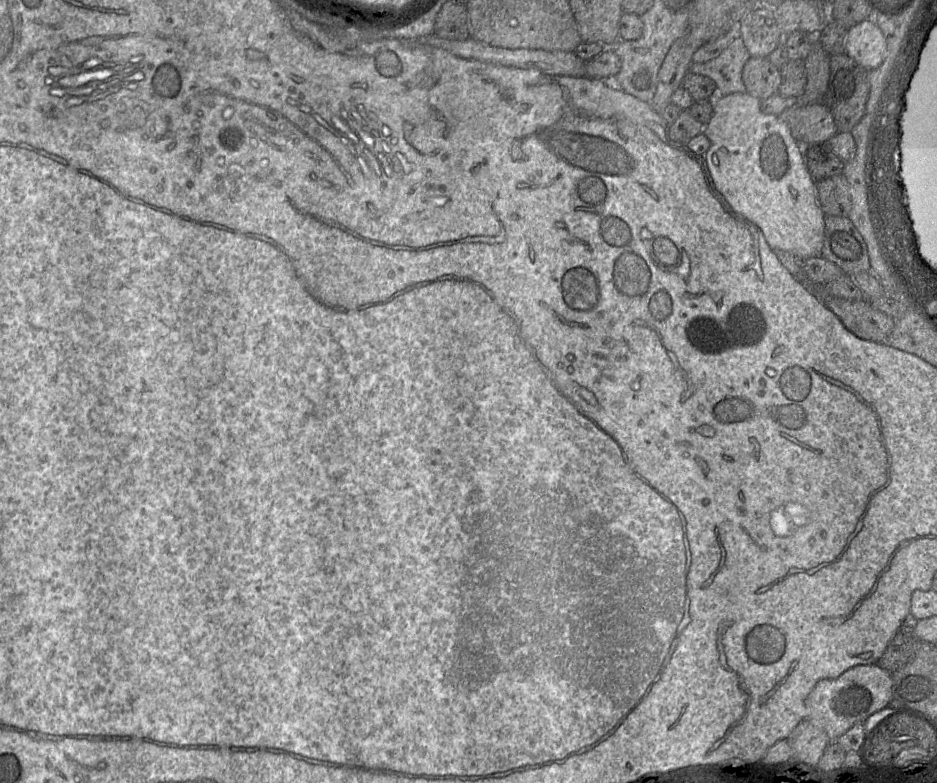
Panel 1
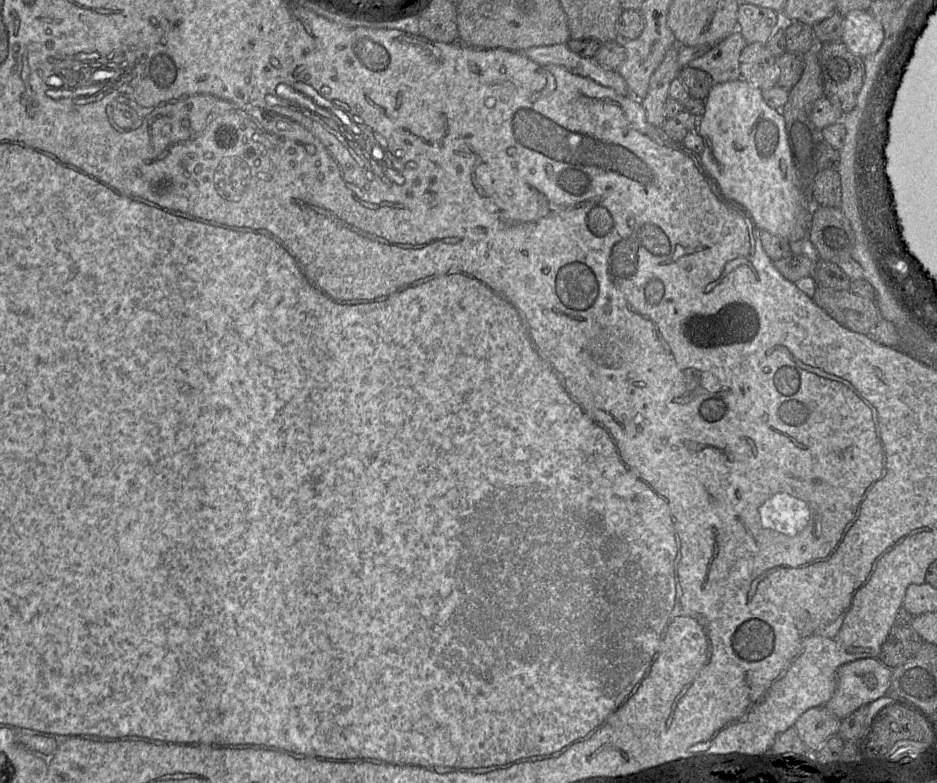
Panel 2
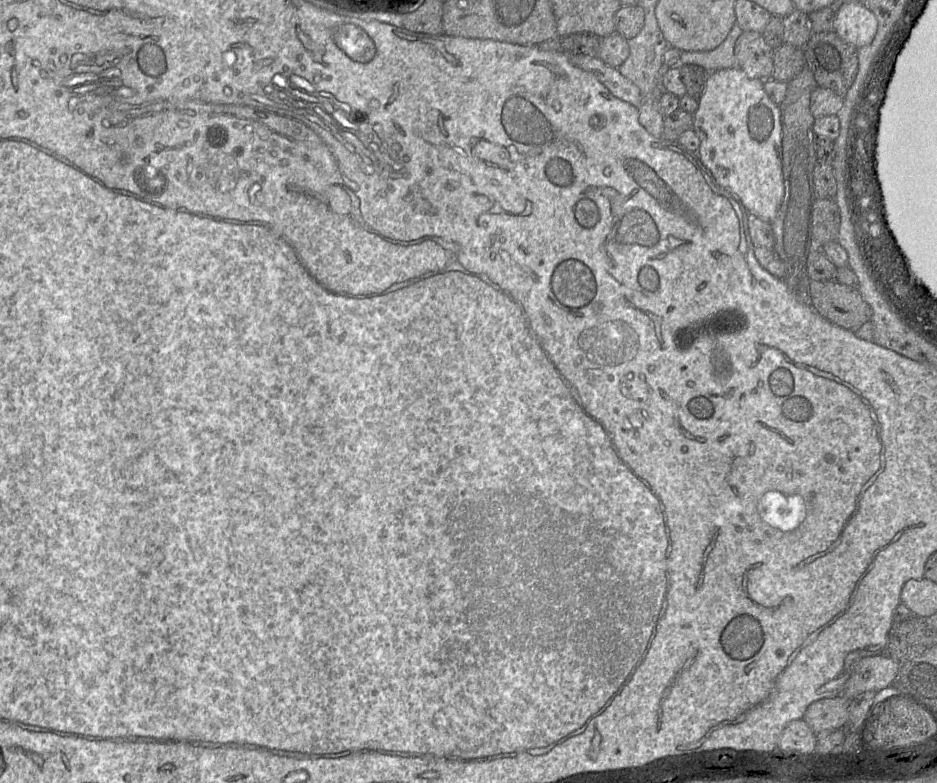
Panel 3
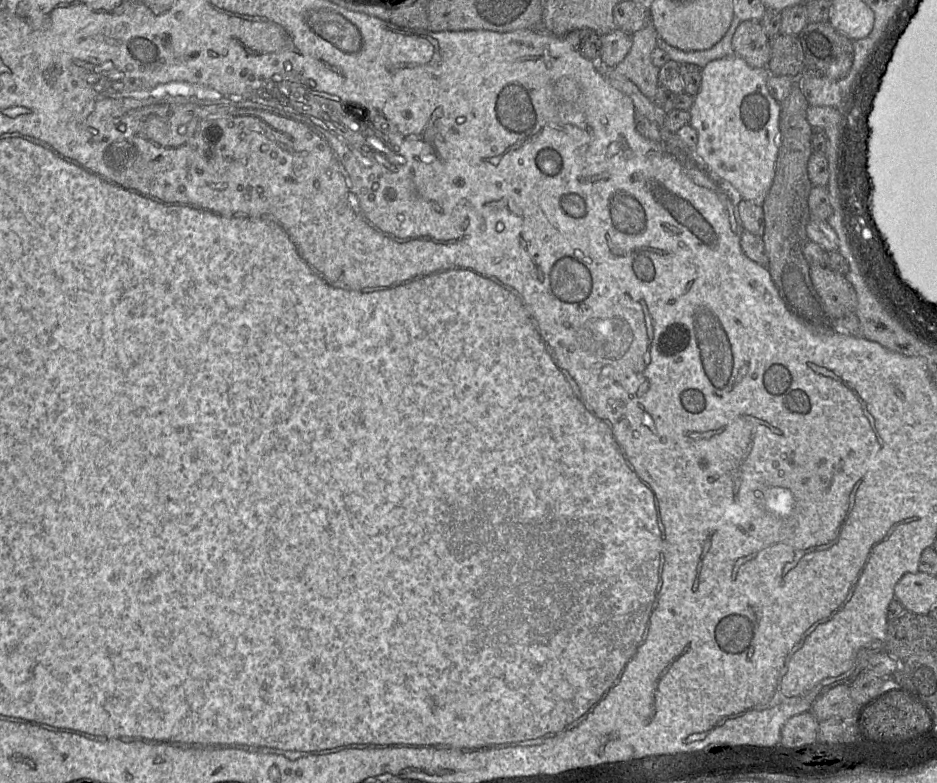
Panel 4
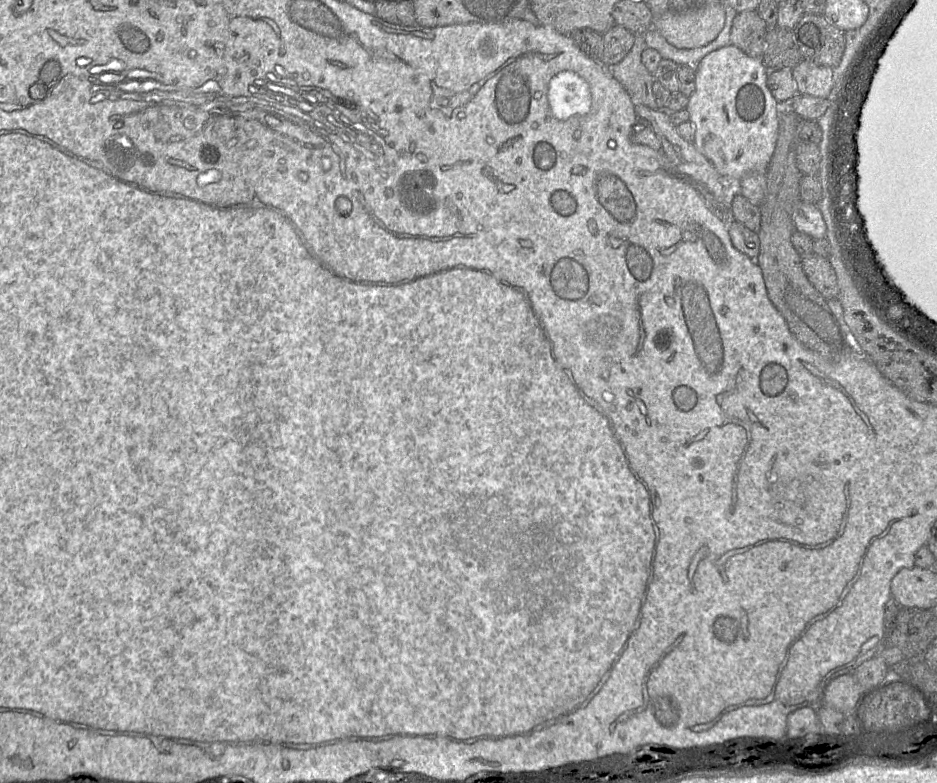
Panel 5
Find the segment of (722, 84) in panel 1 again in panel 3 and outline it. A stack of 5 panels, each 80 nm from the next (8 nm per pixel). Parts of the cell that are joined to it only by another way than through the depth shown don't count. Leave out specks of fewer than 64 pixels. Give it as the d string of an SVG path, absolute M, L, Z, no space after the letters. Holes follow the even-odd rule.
M735 22L725 40L710 51L682 51L680 61L682 64L693 64L714 72L722 69L738 67L734 53L735 43L743 30Z

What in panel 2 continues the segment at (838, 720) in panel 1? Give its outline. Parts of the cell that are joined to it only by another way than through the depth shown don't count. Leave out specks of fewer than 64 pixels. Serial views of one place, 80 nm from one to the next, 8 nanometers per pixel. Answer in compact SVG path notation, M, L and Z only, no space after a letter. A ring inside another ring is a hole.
M878 658L857 659L837 670L835 691L826 708L843 719L864 704L882 697L891 684L892 670Z

